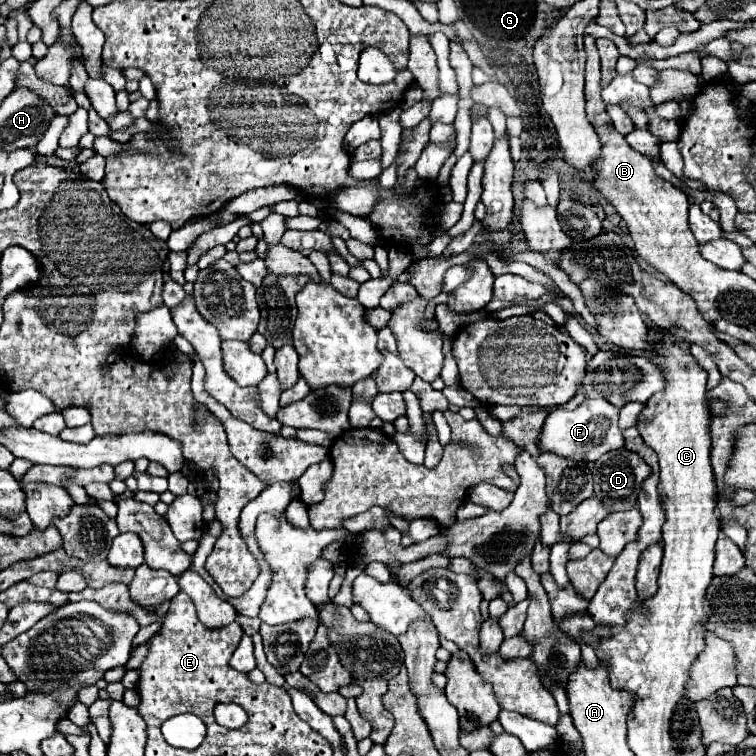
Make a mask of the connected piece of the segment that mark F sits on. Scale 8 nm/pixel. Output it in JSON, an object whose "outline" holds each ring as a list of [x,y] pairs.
{"outline":[[[603,397],[585,399],[575,411],[555,409],[549,413],[547,423],[543,425],[543,435],[539,439],[543,451],[555,451],[557,455],[575,459],[575,461],[597,461],[603,453],[625,447],[623,431],[617,425],[619,407],[613,407]]]}

